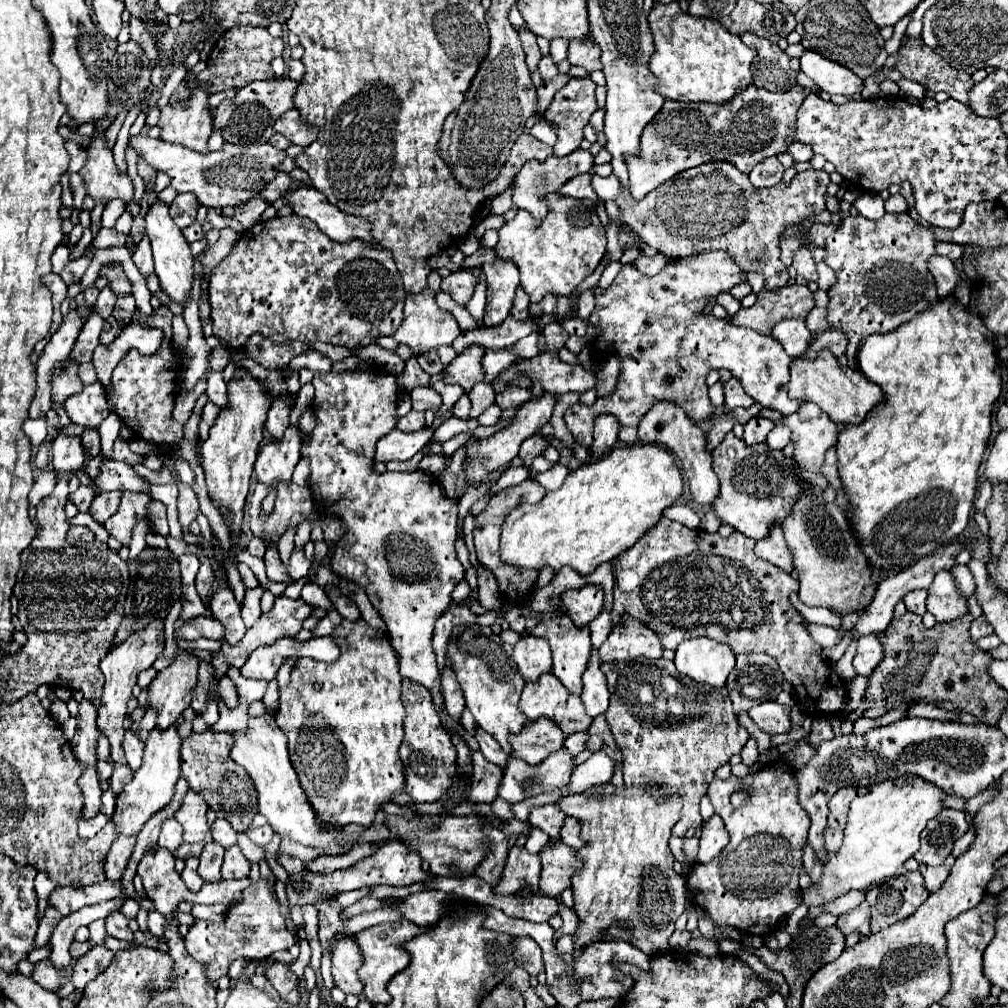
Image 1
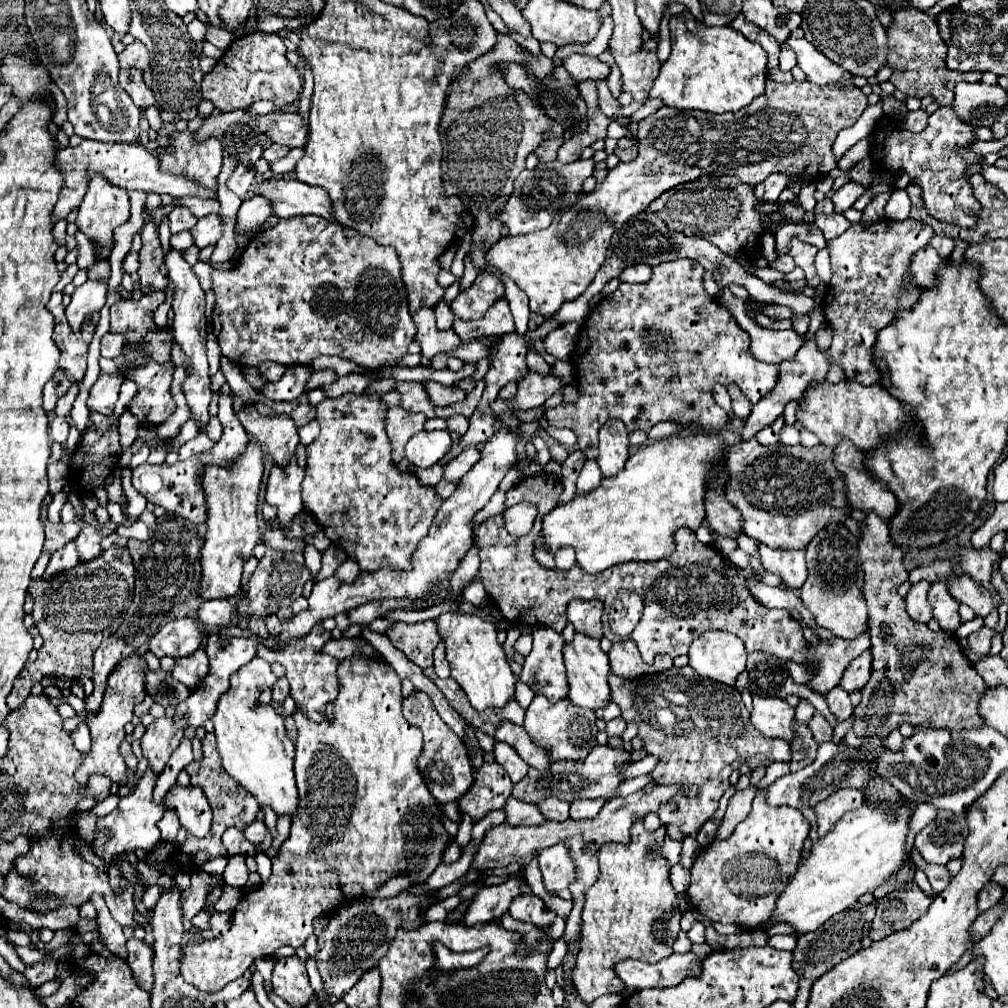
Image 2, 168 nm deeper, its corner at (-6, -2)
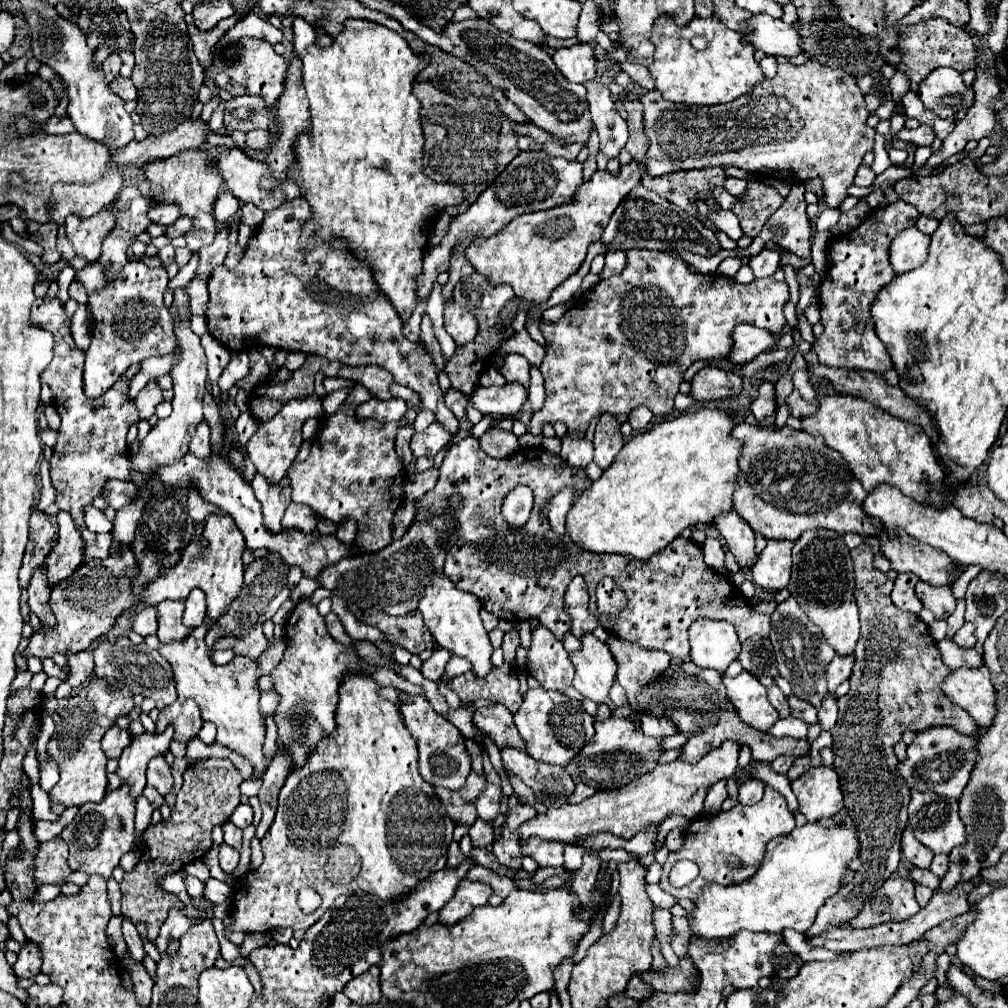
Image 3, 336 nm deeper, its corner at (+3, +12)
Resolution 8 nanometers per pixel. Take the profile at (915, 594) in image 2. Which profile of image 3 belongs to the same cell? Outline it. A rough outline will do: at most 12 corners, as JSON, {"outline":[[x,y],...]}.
{"outline":[[898,574],[892,602],[904,612],[918,614],[922,602],[914,594],[920,578]]}

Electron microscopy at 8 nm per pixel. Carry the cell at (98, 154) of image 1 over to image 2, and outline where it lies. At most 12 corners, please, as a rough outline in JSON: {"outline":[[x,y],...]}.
{"outline":[[93,174],[77,226],[109,258],[129,220],[127,190]]}

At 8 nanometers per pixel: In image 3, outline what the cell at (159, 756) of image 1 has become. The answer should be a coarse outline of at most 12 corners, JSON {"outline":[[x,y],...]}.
{"outline":[[126,788],[78,808],[62,830],[68,866],[110,878],[134,848]]}

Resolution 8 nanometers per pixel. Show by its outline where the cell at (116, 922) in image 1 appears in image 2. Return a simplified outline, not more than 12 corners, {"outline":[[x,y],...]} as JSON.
{"outline":[[127,940],[127,962],[145,990],[151,990],[153,948]]}

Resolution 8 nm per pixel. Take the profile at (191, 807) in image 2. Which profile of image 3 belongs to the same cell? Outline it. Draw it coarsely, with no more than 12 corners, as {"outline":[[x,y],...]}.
{"outline":[[164,756],[150,760],[146,778],[162,796],[174,788]]}

